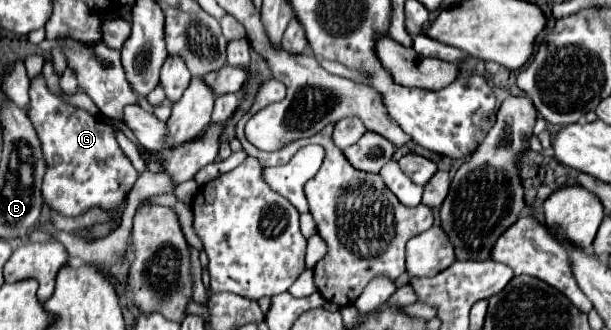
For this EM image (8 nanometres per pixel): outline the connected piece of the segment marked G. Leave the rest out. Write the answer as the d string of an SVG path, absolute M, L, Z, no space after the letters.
M43 77L31 81L29 97L31 107L27 115L31 117L39 133L47 161L43 197L51 205L51 209L67 217L75 217L87 211L91 205L101 205L105 209L123 205L139 175L133 169L131 159L121 151L115 139L115 131L99 117L63 103L47 89Z

